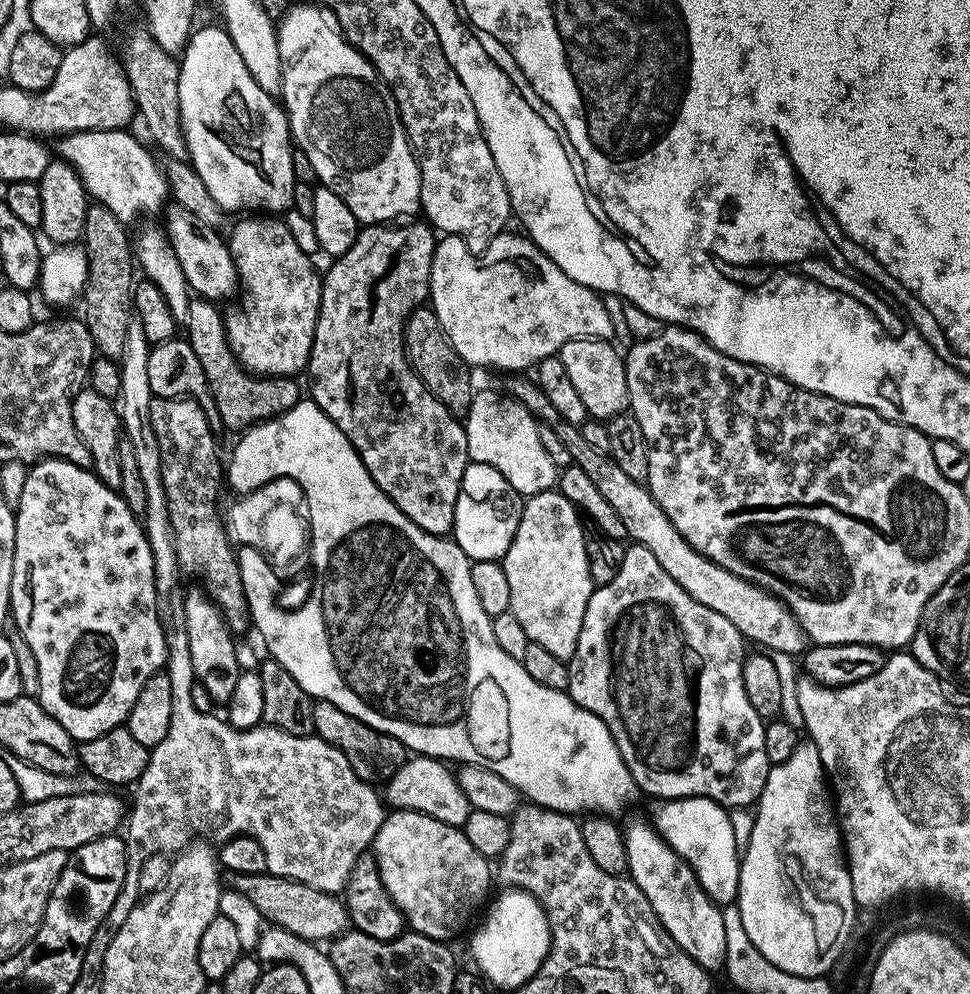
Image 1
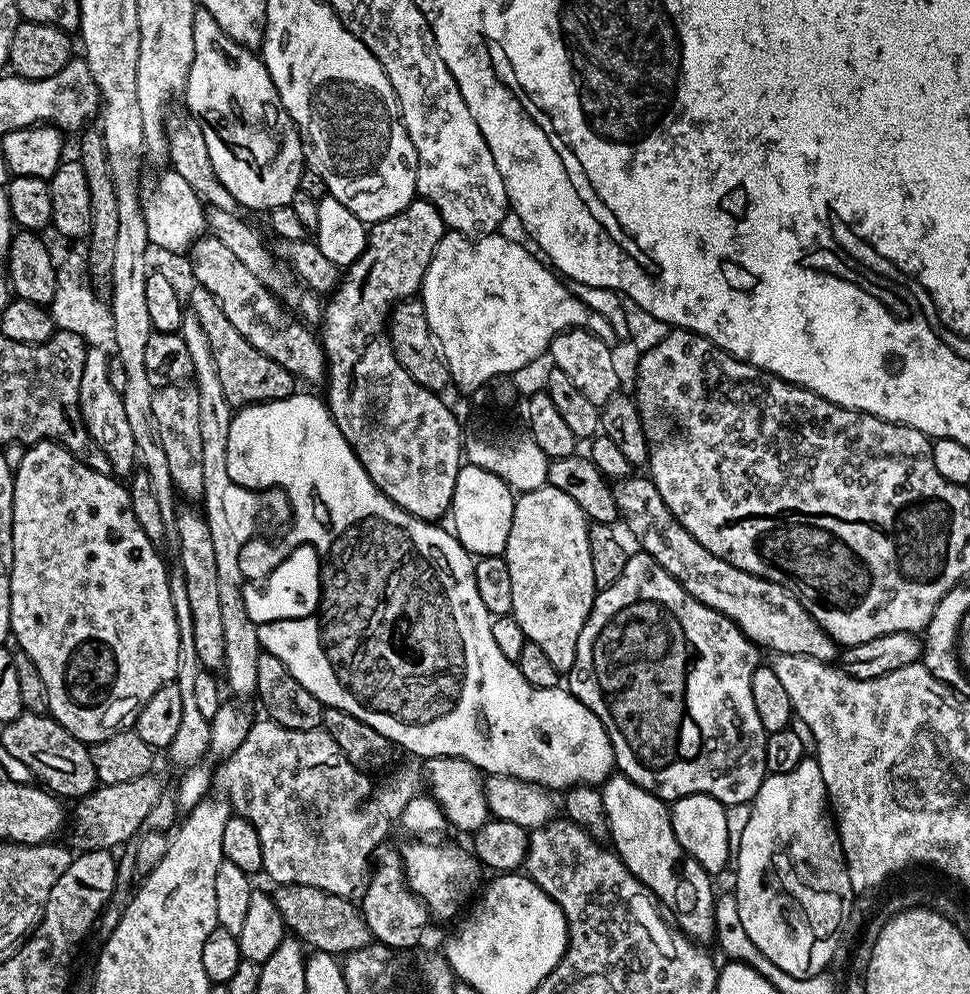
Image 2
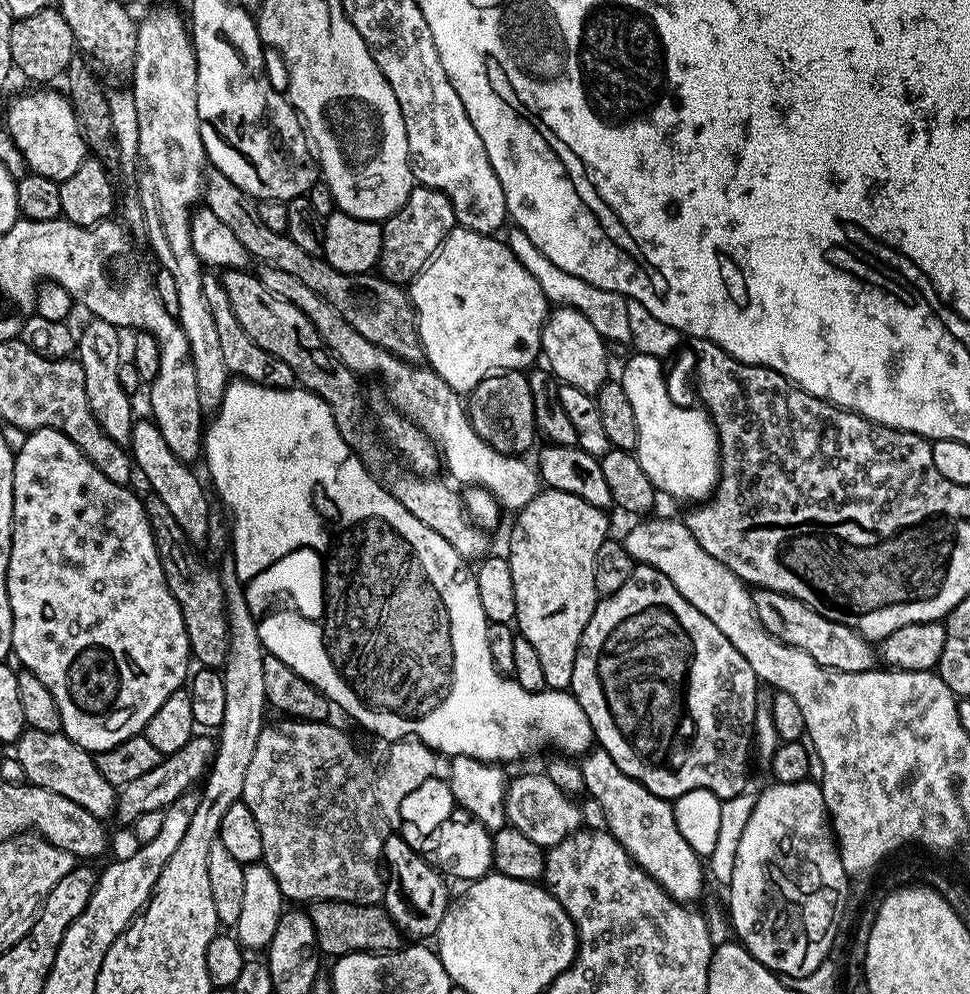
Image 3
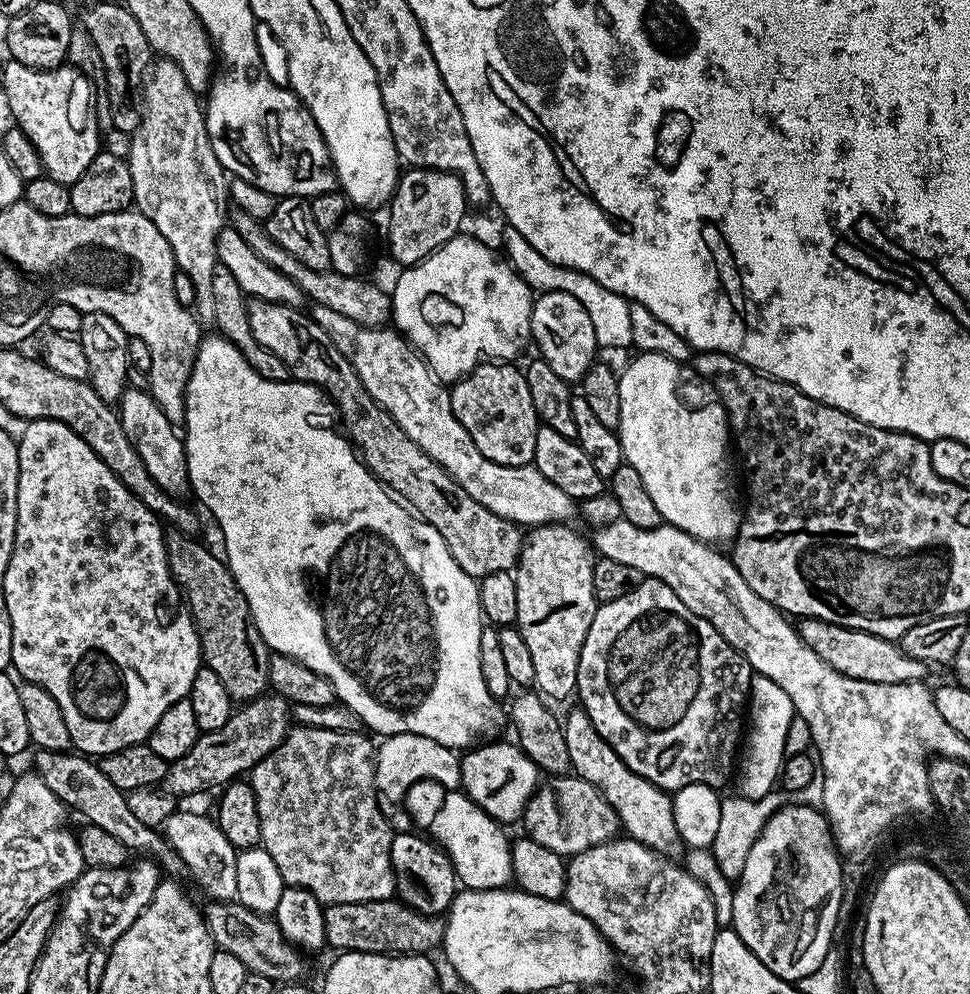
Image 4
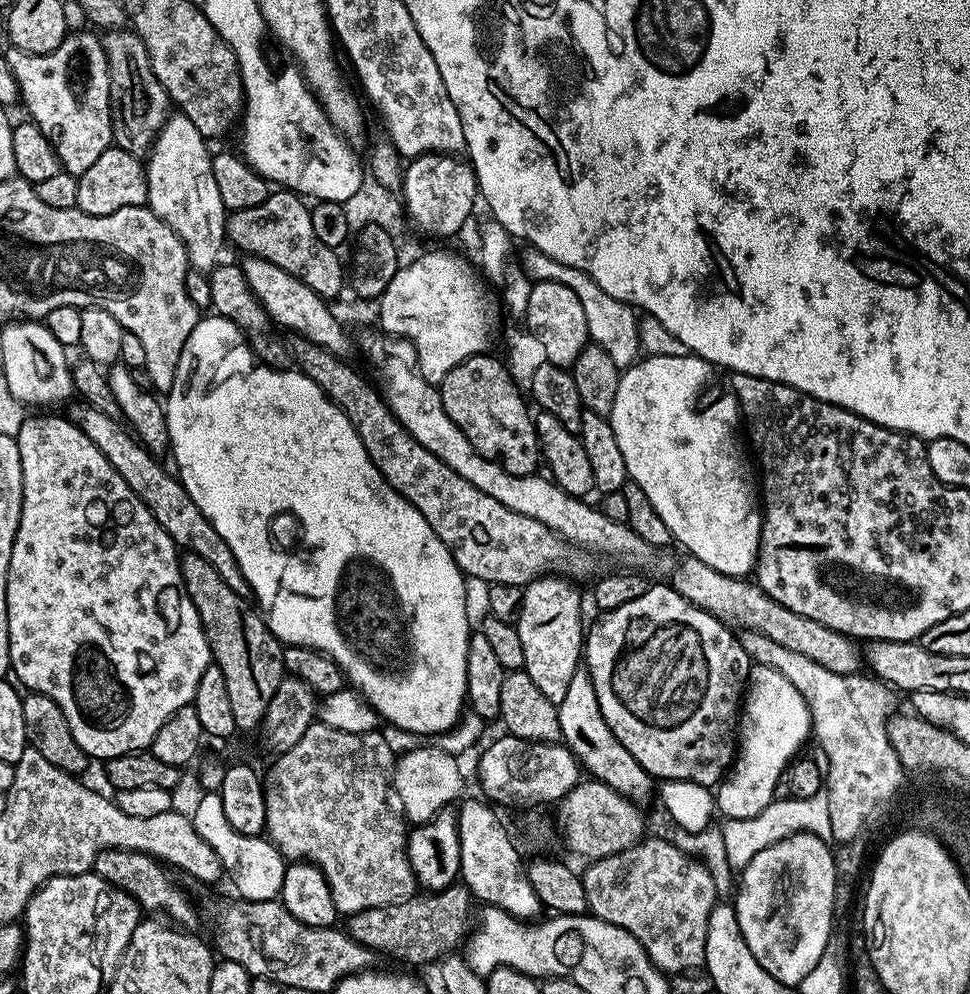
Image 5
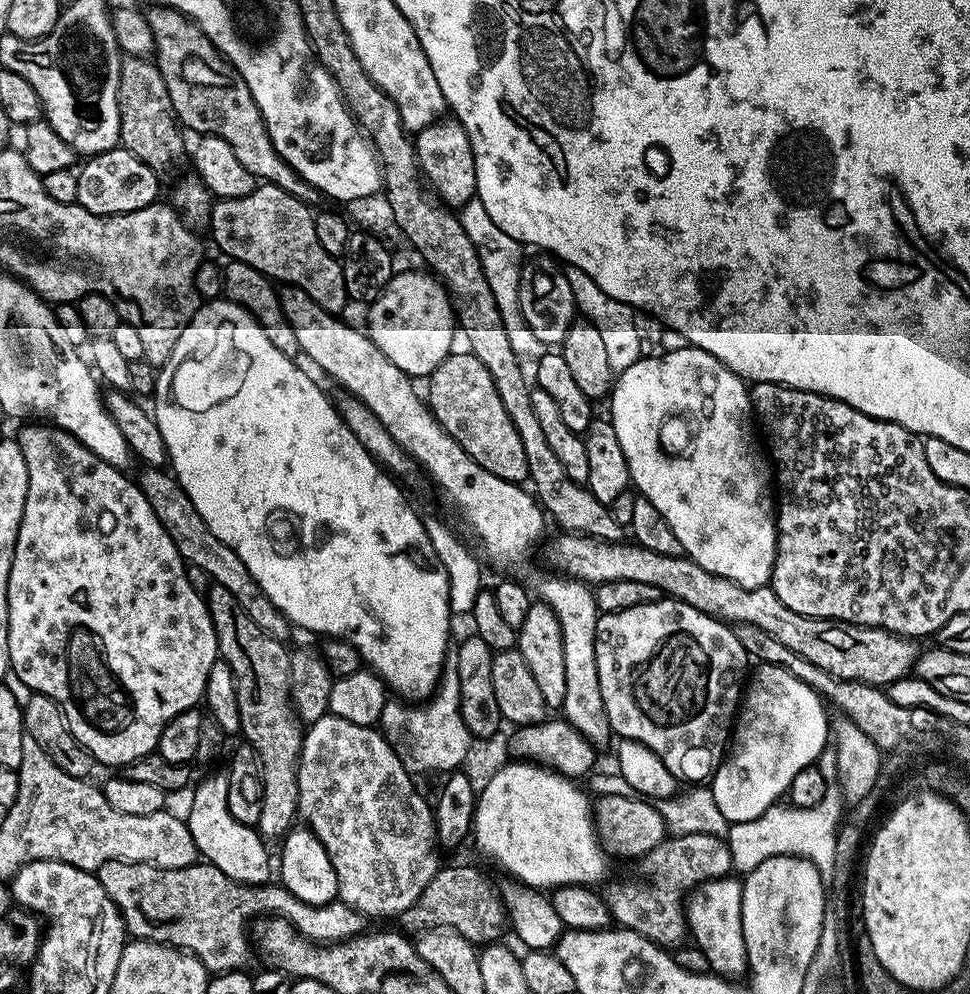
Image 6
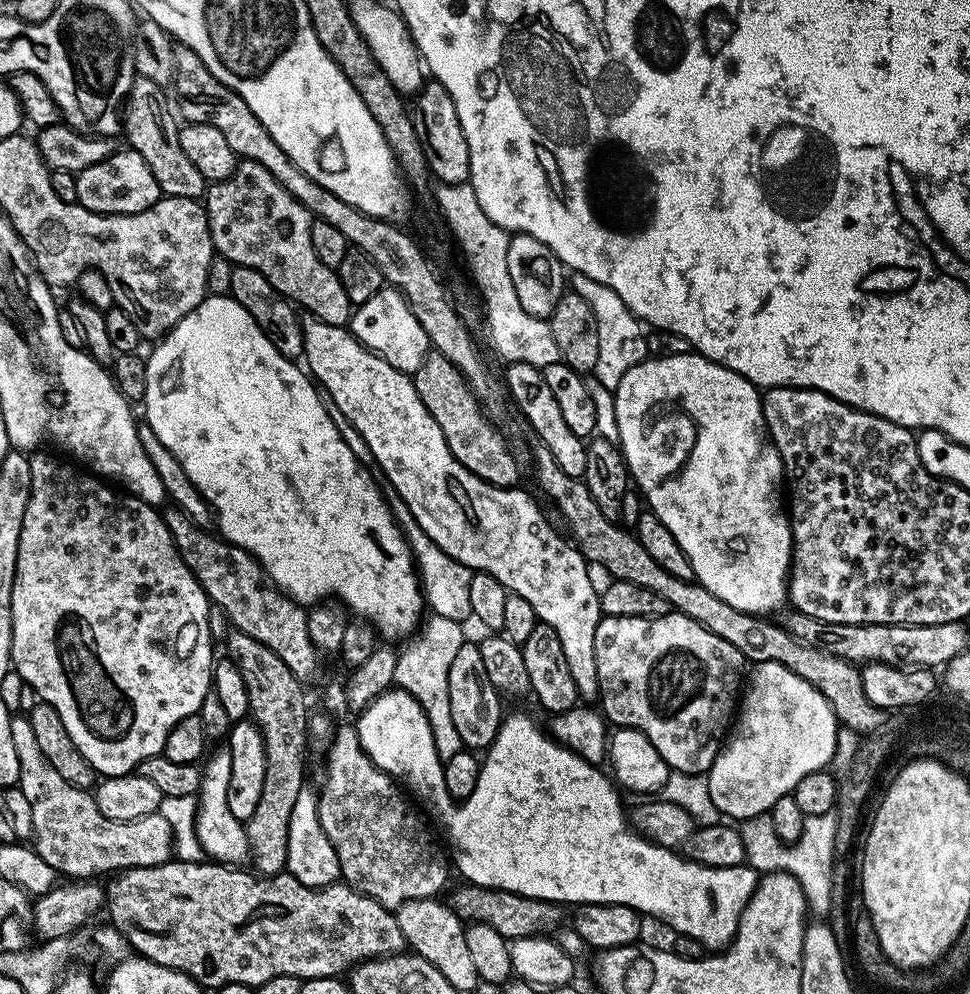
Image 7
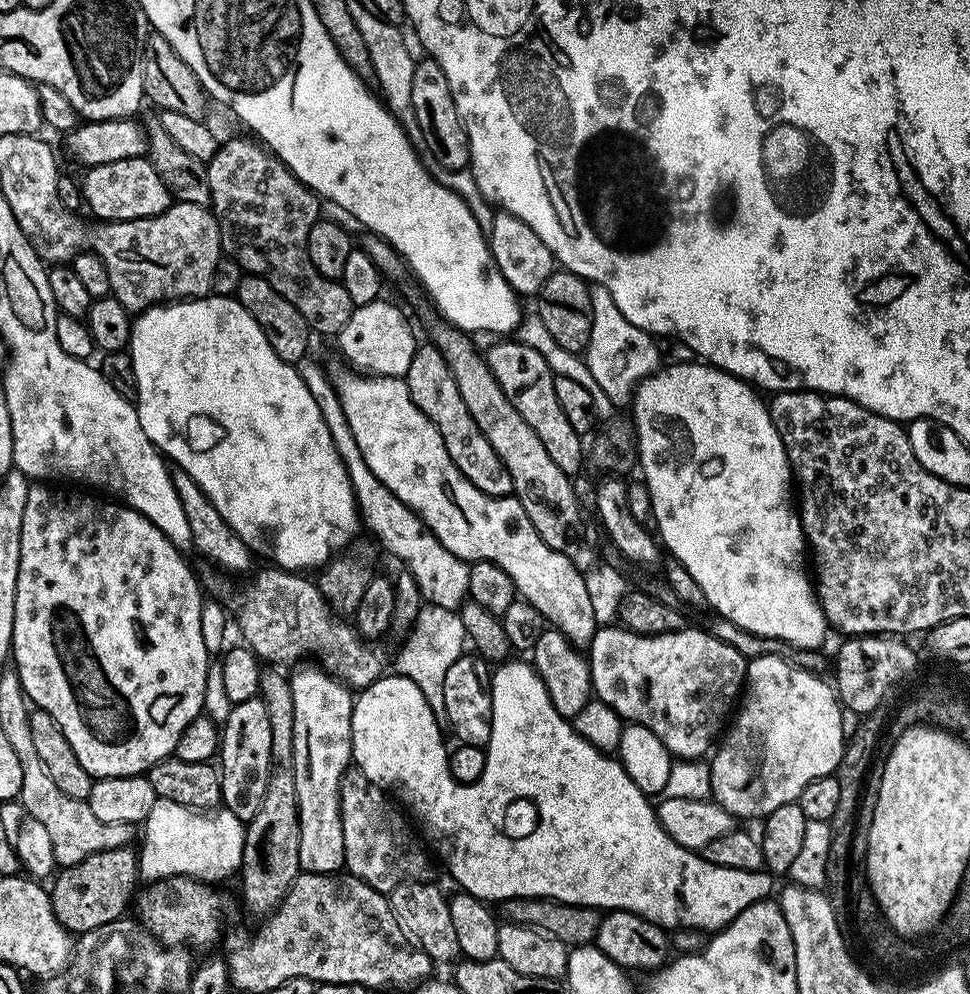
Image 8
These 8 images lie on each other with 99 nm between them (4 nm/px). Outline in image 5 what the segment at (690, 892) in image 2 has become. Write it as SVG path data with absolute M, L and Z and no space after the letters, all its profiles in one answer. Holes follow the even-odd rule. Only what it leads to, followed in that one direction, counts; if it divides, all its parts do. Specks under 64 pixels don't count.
M578 667L570 678L566 698L562 698L558 705L557 714L558 722L561 723L560 740L575 754L581 769L591 779L602 781L633 802L641 802L640 800L646 799L651 792L653 795L653 777L637 762L634 754L630 754L630 750L626 750L626 746L622 746L618 738L614 738L614 730L606 726L606 718L602 718L602 710L598 710L598 696L594 694L594 684L588 677L587 667Z

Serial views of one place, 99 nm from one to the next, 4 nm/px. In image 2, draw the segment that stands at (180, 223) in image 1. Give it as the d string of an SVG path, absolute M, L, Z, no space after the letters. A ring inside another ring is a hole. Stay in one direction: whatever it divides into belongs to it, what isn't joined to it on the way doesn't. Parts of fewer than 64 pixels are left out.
M205 234L199 240L192 241L190 257L192 256L192 276L197 285L210 294L222 306L222 314L234 325L234 330L254 346L254 350L262 350L266 358L274 358L286 370L290 370L293 376L304 380L308 384L325 383L328 375L328 359L324 357L324 345L318 339L307 323L291 324L284 313L281 301L267 288L250 274L248 267L243 264L228 249L218 242L218 238L211 234ZM312 331L312 332L311 332ZM304 379L304 380L303 380Z

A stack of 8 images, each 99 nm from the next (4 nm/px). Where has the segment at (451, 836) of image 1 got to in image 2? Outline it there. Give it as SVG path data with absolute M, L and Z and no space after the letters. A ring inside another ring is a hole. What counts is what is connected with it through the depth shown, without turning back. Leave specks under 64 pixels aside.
M412 838L408 841L408 845L400 848L400 861L404 864L404 877L408 879L412 893L428 907L428 915L433 921L448 920L456 915L459 917L460 907L464 903L467 905L481 887L480 861L467 847L459 848L456 844L431 844L432 840L428 838Z

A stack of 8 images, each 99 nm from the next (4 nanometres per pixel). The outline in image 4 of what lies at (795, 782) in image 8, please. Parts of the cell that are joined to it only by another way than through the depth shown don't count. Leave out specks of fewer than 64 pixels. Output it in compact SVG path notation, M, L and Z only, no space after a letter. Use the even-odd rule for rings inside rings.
M753 675L750 689L750 720L751 716L752 729L749 732L747 729L746 747L739 761L735 780L737 779L736 784L740 787L737 788L739 795L746 799L760 799L773 790L780 775L780 765L784 763L787 730L794 717L790 694L786 694L786 690L778 686L778 682L770 682L770 678L765 676Z

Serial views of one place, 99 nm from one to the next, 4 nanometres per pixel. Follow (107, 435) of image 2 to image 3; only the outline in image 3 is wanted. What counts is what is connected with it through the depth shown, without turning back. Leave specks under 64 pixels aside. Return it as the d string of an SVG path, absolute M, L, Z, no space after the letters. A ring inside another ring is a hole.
M92 318L81 330L78 340L78 359L82 370L86 374L86 398L90 402L90 410L98 422L98 426L114 442L127 445L131 438L134 423L132 416L133 397L123 390L119 382L119 368L122 361L120 355L121 333L110 322L99 318Z

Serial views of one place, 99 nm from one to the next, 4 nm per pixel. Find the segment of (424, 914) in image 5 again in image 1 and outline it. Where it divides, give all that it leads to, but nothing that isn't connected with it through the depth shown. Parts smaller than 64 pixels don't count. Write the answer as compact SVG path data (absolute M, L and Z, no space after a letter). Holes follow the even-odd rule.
M270 871L262 874L233 872L230 879L232 879L231 891L246 894L246 898L250 898L250 902L254 902L258 914L262 914L264 921L269 925L286 930L298 938L313 942L331 942L337 936L343 936L345 932L349 931L348 911L339 895L314 890L314 886L306 886L297 880L275 876Z

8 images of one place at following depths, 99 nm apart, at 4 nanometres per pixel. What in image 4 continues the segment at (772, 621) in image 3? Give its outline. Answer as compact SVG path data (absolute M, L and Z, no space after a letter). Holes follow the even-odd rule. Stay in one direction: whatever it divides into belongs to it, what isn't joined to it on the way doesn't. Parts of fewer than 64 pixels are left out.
M813 616L803 617L799 621L798 631L802 642L806 642L806 646L810 646L810 650L814 650L818 658L822 658L822 662L834 666L838 674L846 674L850 678L883 684L905 684L921 682L925 679L924 675L930 672L929 665L923 664L918 658L910 658L895 640L838 626L834 622L826 622Z

